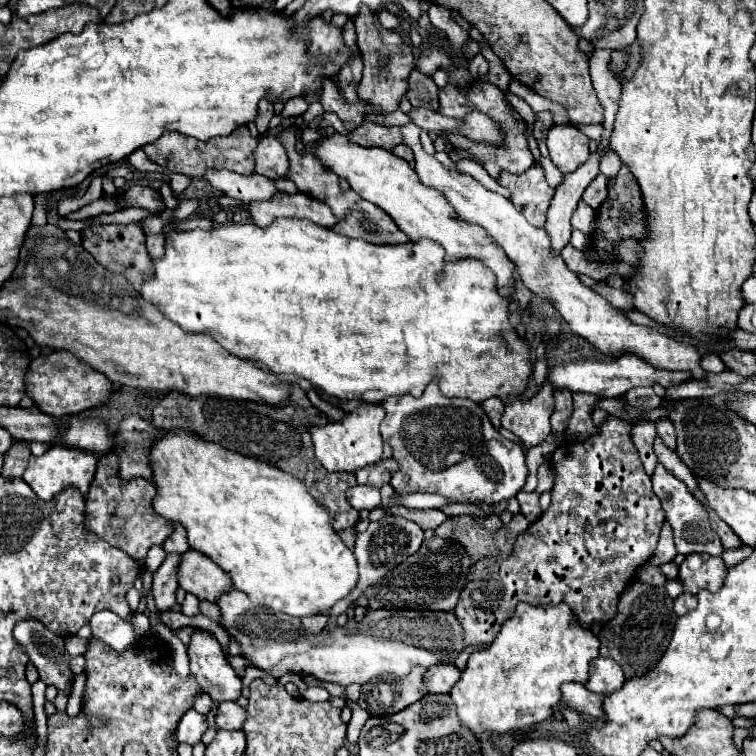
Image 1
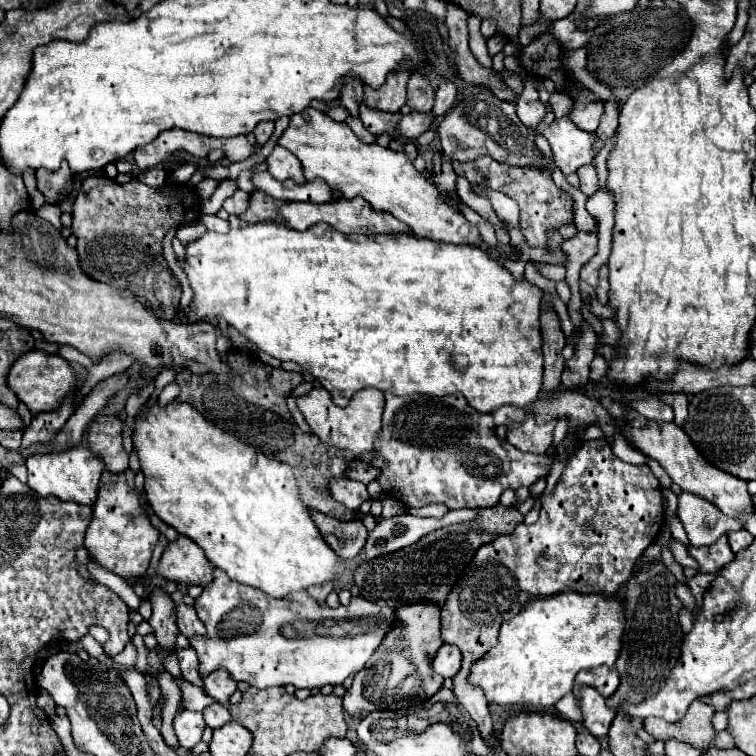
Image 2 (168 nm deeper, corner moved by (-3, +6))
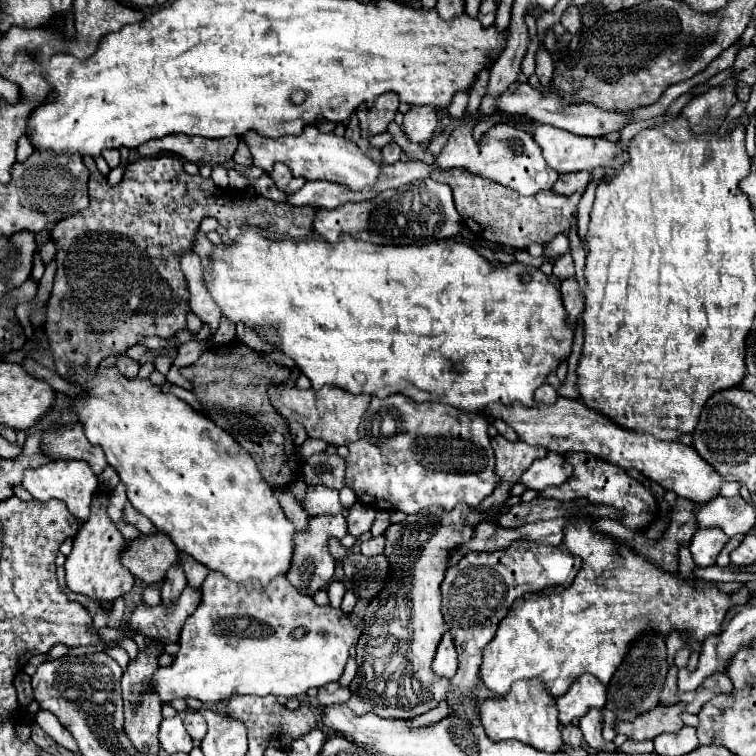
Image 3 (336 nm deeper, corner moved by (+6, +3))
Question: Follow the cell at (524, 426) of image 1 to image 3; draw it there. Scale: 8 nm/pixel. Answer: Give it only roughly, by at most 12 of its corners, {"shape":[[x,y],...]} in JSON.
{"shape":[[492,439],[480,507],[428,507],[384,531],[390,581],[366,605],[348,707],[412,719],[448,701],[450,553],[506,503],[542,447]]}

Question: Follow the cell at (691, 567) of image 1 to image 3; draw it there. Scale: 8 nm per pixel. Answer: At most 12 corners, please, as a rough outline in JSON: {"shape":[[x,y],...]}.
{"shape":[[698,529],[690,551],[698,567],[714,565],[730,539],[722,529]]}

